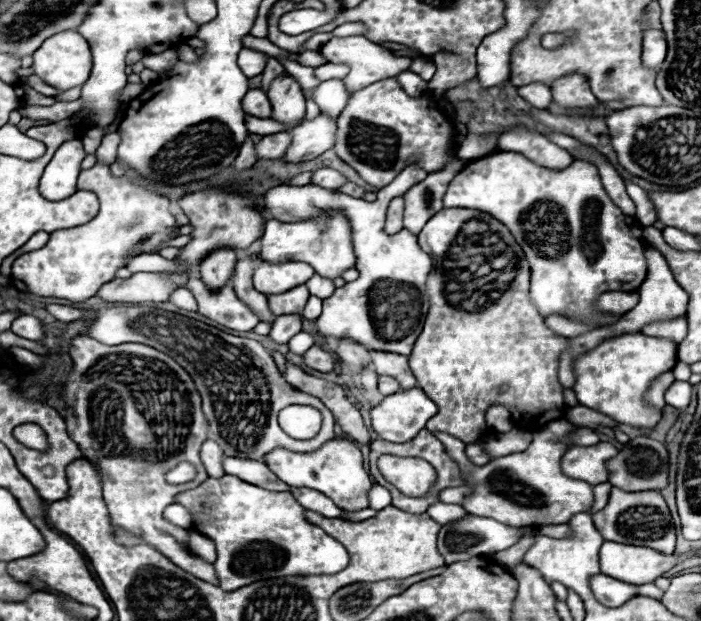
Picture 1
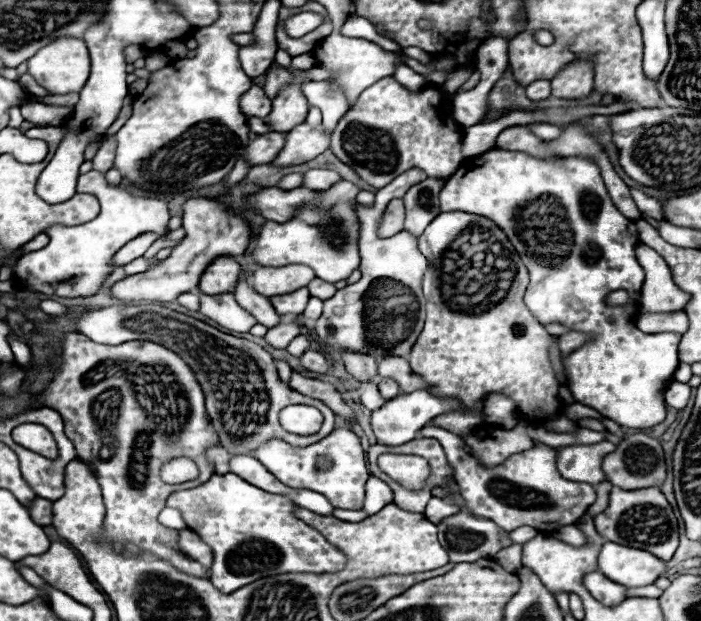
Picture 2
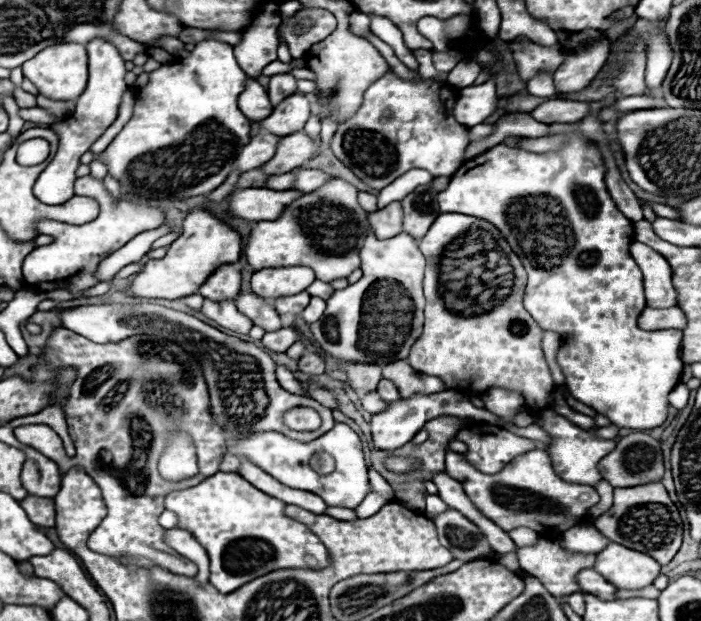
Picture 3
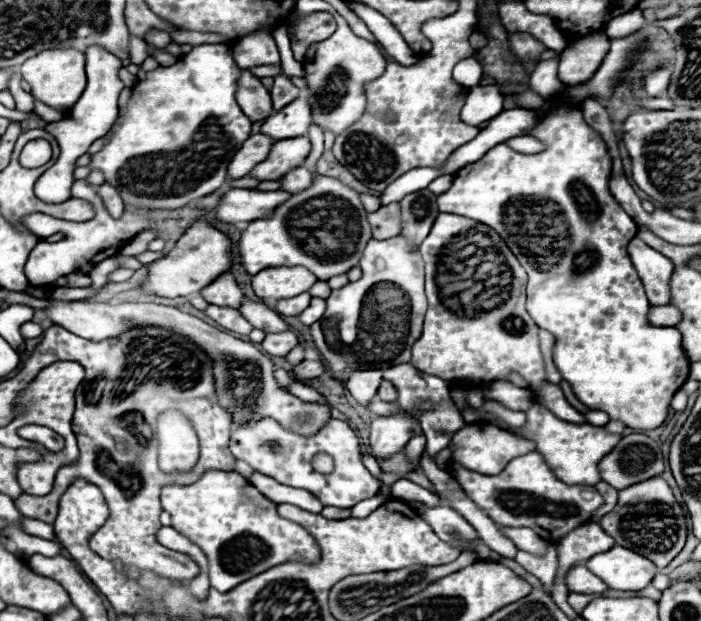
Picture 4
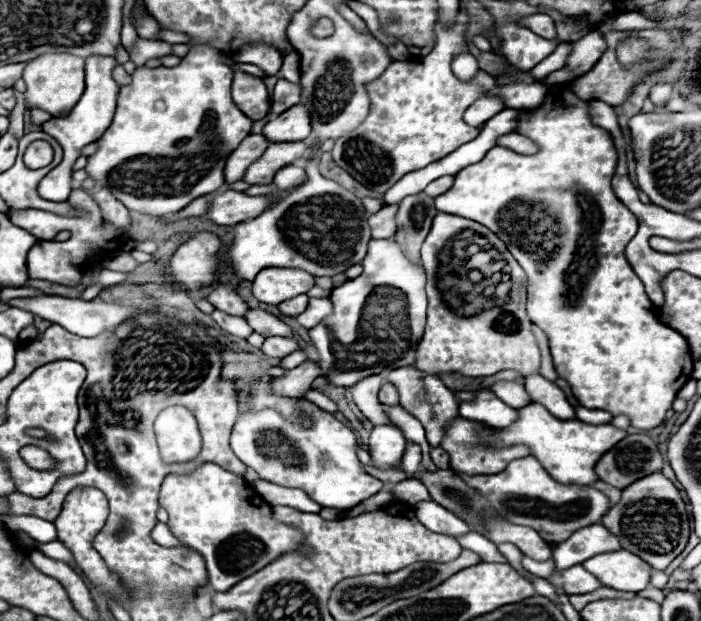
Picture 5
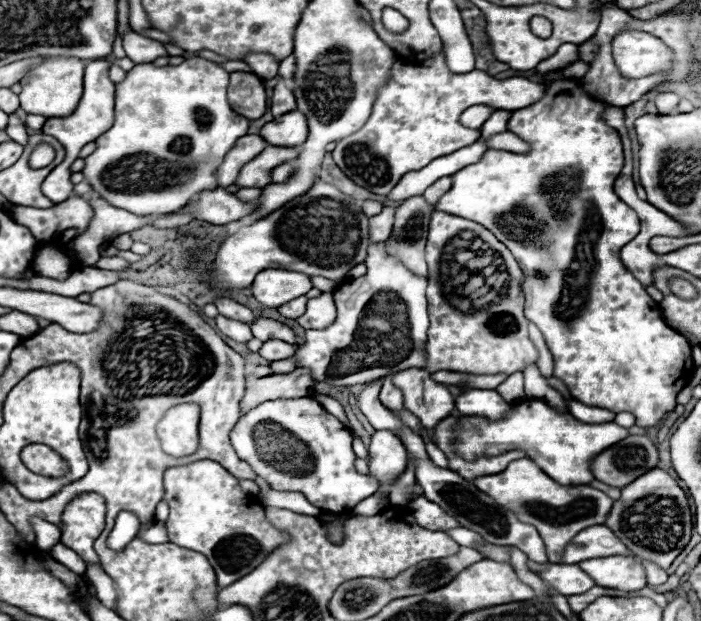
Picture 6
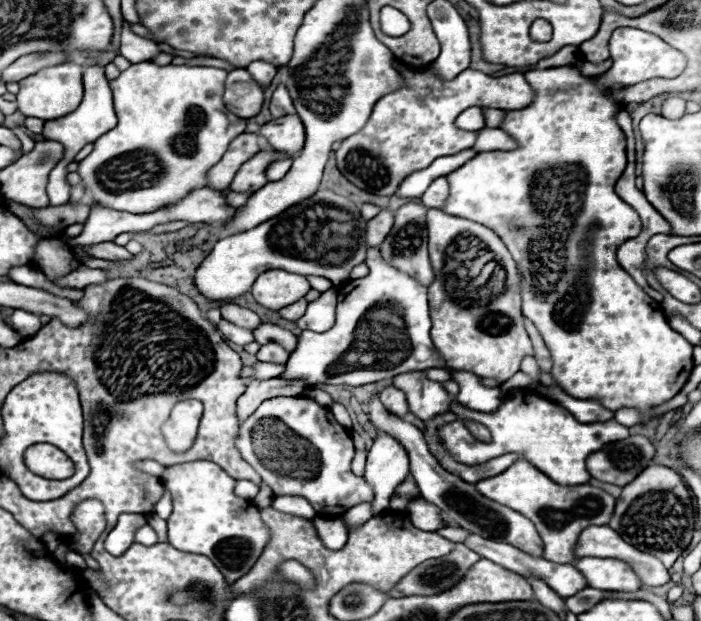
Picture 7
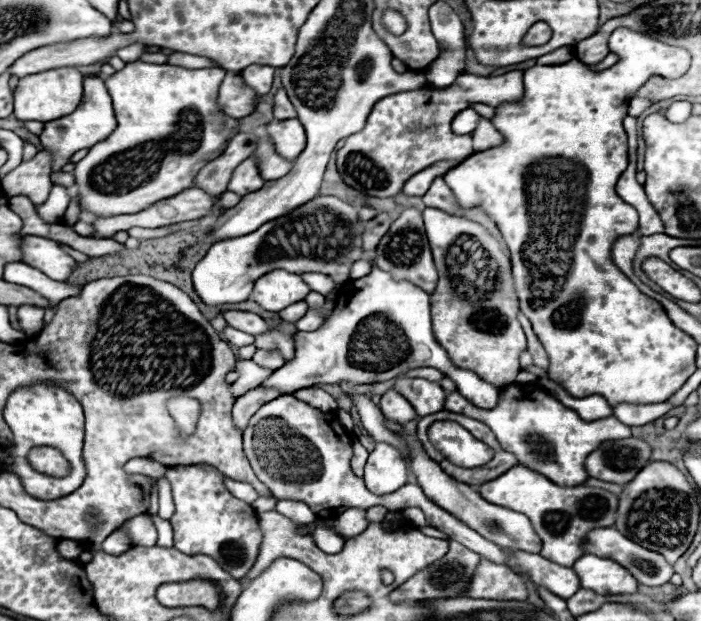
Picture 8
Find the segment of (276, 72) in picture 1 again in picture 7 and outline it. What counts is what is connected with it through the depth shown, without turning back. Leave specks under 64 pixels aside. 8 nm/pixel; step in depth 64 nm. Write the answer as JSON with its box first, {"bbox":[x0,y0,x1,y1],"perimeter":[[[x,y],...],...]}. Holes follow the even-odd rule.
{"bbox":[270,84,296,118],"perimeter":[[[280,84],[274,90],[272,100],[270,100],[270,112],[272,112],[272,118],[282,118],[282,116],[296,114],[296,110],[292,106],[292,98],[288,96],[288,90],[286,90],[284,84]]]}

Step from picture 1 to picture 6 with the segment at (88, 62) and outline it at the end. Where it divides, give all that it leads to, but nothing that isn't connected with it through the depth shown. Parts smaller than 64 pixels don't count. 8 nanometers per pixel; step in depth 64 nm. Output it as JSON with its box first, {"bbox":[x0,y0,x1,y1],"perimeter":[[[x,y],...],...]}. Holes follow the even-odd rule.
{"bbox":[20,58,84,118],"perimeter":[[[46,58],[44,64],[34,68],[22,78],[22,92],[20,92],[20,108],[26,114],[40,114],[46,118],[64,118],[76,110],[82,98],[82,76],[84,76],[84,60],[78,58]]]}

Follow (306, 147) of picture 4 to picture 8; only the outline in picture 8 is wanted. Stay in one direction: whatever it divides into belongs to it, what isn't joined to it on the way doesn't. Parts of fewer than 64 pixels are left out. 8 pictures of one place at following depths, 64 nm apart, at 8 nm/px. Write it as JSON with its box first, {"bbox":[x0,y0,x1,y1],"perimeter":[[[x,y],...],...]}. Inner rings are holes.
{"bbox":[228,158,262,196],"perimeter":[[[248,158],[232,172],[232,180],[228,184],[228,190],[242,196],[242,194],[250,194],[250,192],[258,190],[258,186],[262,186],[262,176],[258,172],[256,160]]]}

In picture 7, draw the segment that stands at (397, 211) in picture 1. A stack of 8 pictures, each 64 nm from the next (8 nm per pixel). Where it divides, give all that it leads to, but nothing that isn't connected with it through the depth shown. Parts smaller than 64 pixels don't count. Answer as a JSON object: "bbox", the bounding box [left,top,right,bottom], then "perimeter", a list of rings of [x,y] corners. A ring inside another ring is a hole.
{"bbox":[366,210,394,248],"perimeter":[[[382,210],[376,218],[368,220],[366,246],[368,248],[378,248],[384,242],[384,238],[388,236],[388,232],[392,228],[392,222],[394,222],[394,214],[390,210]]]}

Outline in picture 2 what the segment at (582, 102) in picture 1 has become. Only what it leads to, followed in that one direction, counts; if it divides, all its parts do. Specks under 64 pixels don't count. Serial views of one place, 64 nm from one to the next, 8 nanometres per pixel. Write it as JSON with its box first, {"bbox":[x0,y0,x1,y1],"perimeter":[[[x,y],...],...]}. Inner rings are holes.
{"bbox":[552,60,594,98],"perimeter":[[[578,60],[564,66],[552,78],[552,94],[556,98],[586,98],[594,86],[594,62]]]}

